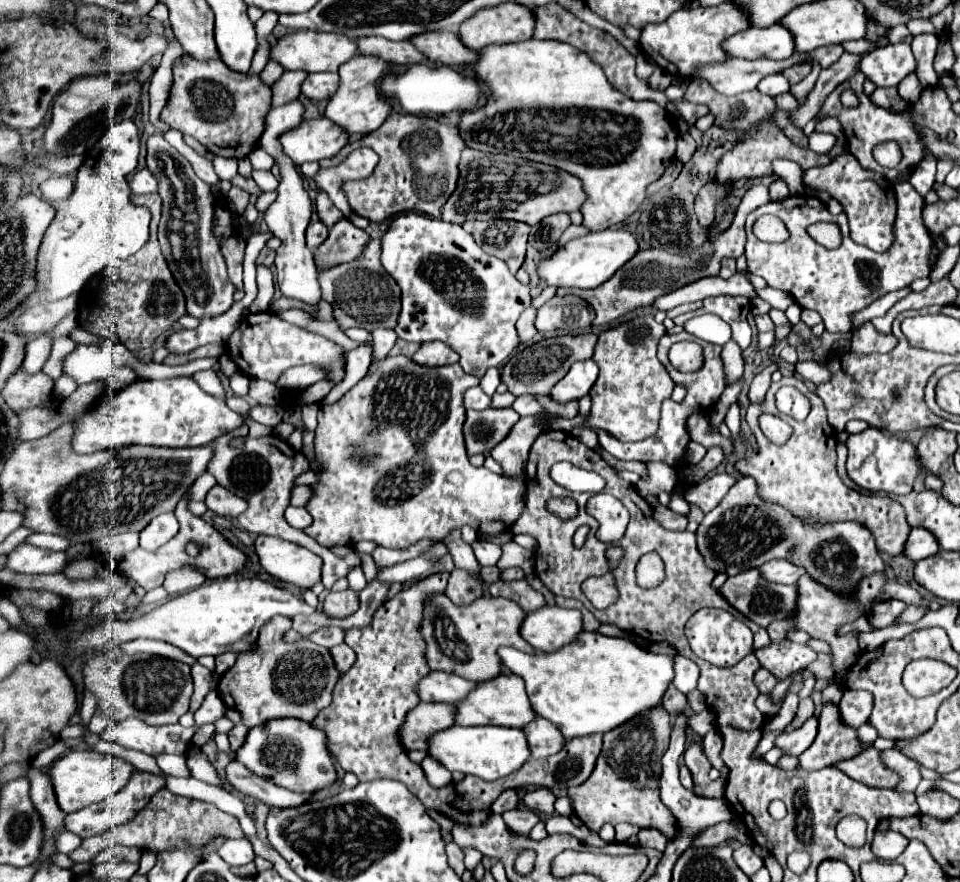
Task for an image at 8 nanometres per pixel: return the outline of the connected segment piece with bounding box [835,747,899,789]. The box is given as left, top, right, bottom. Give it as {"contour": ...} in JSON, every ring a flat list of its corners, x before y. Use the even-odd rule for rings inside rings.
{"contour":[[869,747,861,751,855,759,845,759,835,765,839,771,849,775,851,779,857,779,859,783,865,783,869,787,893,787,897,785,897,775,883,767,879,761,879,751,875,747]]}

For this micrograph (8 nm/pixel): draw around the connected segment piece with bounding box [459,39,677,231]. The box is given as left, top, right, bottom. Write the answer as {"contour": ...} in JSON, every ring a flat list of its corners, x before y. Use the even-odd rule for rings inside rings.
{"contour":[[529,39,521,43,489,45,479,51,473,71,475,79,483,81,491,95,481,109,461,113,459,129,465,145,485,153,521,155,523,159,547,163,577,175,587,195,581,205,583,225,591,231,609,229,631,217,645,201,647,187,663,177,675,157,677,141,669,137,675,135,675,127,665,109,655,101,633,101,613,89,603,69,567,43]]}

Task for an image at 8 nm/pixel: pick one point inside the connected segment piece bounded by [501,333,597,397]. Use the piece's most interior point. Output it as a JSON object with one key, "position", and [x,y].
{"position":[533,371]}

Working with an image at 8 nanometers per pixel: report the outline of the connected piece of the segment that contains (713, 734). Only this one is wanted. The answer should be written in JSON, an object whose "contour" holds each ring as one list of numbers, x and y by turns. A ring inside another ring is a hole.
{"contour":[[711,729,711,731,703,737,703,745,705,745,705,755,707,755,707,759,713,763,713,767,721,767,723,761,721,761,721,757,719,757,719,753,721,753,721,747,723,747,723,739,721,739,719,731,717,731,717,729]]}

